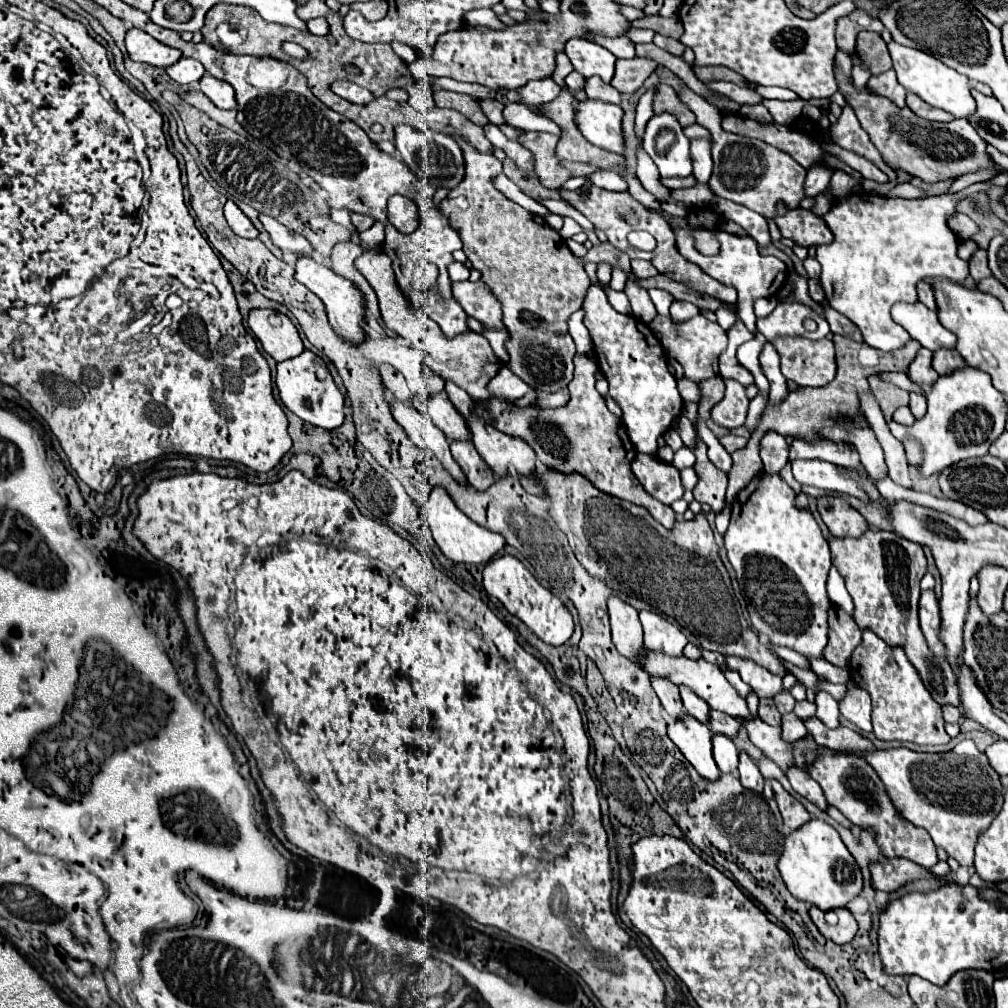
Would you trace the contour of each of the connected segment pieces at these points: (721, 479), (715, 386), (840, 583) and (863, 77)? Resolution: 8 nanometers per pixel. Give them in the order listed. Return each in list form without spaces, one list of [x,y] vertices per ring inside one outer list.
[[[696,434],[696,444],[694,444],[696,464],[694,464],[694,470],[698,474],[698,484],[693,489],[693,496],[700,504],[708,504],[714,512],[720,512],[726,503],[728,477],[727,474],[722,474],[722,470],[718,470],[710,462],[706,452],[708,452],[706,444]]]
[[[720,376],[708,378],[704,382],[700,382],[702,388],[702,400],[698,404],[698,420],[707,421],[710,419],[710,410],[714,404],[718,404],[724,398],[724,380]]]
[[[836,566],[830,568],[828,594],[830,594],[830,600],[832,600],[838,608],[842,608],[842,610],[848,612],[848,614],[854,612],[854,604],[852,604],[852,600],[848,598],[848,590],[846,590],[846,586],[844,586],[844,578],[838,574]]]
[[[852,54],[853,60],[853,70],[852,77],[855,87],[858,90],[862,90],[866,87],[869,78],[871,77],[870,72],[868,70],[864,70],[864,68],[860,68],[860,64],[858,64],[858,58]]]

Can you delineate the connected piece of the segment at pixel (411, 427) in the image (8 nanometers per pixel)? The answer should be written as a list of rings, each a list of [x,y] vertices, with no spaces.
[[[390,400],[390,406],[392,406],[392,414],[394,414],[394,418],[396,418],[396,420],[398,420],[398,424],[406,430],[408,438],[410,438],[416,446],[426,448],[426,450],[432,450],[432,452],[434,452],[434,456],[442,462],[442,466],[450,472],[450,476],[452,476],[454,480],[458,480],[458,482],[460,482],[460,486],[470,488],[470,486],[466,486],[466,478],[462,478],[462,470],[458,470],[458,464],[454,462],[454,458],[452,458],[452,454],[450,454],[450,444],[448,444],[446,436],[442,434],[442,430],[438,430],[438,428],[434,426],[432,418],[430,418],[428,414],[418,412],[416,408],[410,408],[410,406],[406,406],[406,404],[402,404],[402,402],[398,402],[398,400]]]

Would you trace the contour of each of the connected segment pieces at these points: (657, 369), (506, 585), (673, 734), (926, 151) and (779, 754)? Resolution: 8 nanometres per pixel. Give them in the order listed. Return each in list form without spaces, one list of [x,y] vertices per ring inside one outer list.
[[[594,286],[594,300],[586,306],[584,326],[588,328],[600,370],[610,384],[610,396],[622,408],[622,422],[638,452],[654,454],[656,440],[672,428],[674,420],[682,414],[682,398],[676,388],[676,378],[668,370],[668,360],[654,338],[654,332],[638,322],[638,318],[616,312],[600,286]]]
[[[506,554],[496,560],[490,560],[484,568],[484,588],[490,596],[498,598],[510,614],[518,616],[546,644],[562,646],[572,636],[574,622],[570,612],[562,606],[560,598],[556,598],[550,590],[536,582],[536,578],[526,570],[526,566],[518,558]]]
[[[690,716],[670,720],[668,736],[702,778],[710,782],[720,778],[720,770],[712,758],[712,732],[706,724],[694,722]]]
[[[838,76],[838,88],[854,108],[862,128],[868,132],[872,144],[882,154],[882,160],[898,170],[908,172],[924,182],[940,182],[940,180],[958,180],[970,172],[982,172],[994,168],[994,160],[986,152],[988,144],[978,136],[974,126],[968,120],[952,120],[952,122],[930,122],[912,114],[910,108],[898,108],[888,98],[880,98],[870,94],[868,90],[858,92],[852,82]]]
[[[746,718],[746,722],[740,722],[740,724],[748,730],[748,736],[750,736],[752,744],[756,744],[782,770],[788,770],[790,766],[794,766],[792,748],[790,748],[788,742],[784,742],[780,738],[780,726],[774,728],[766,722],[762,722],[760,718]]]

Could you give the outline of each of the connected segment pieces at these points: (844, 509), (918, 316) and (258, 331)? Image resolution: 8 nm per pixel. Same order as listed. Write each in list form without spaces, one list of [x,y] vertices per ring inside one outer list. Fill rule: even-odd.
[[[832,496],[818,498],[818,512],[824,524],[828,526],[830,534],[836,538],[846,538],[846,536],[858,538],[868,530],[866,518],[842,498],[832,498]]]
[[[922,302],[916,304],[896,304],[892,308],[892,318],[908,330],[908,334],[918,340],[924,348],[936,350],[952,350],[956,348],[956,338],[950,330],[946,330],[940,322],[936,312],[926,308]]]
[[[254,308],[250,310],[248,326],[254,332],[254,336],[262,342],[262,348],[276,362],[294,358],[304,350],[298,330],[286,314],[280,314],[268,308],[262,308],[262,310]]]

